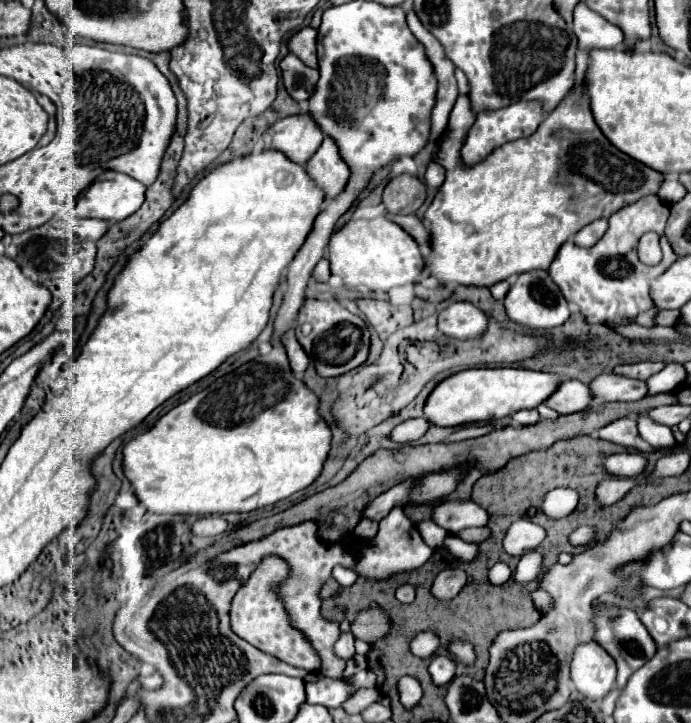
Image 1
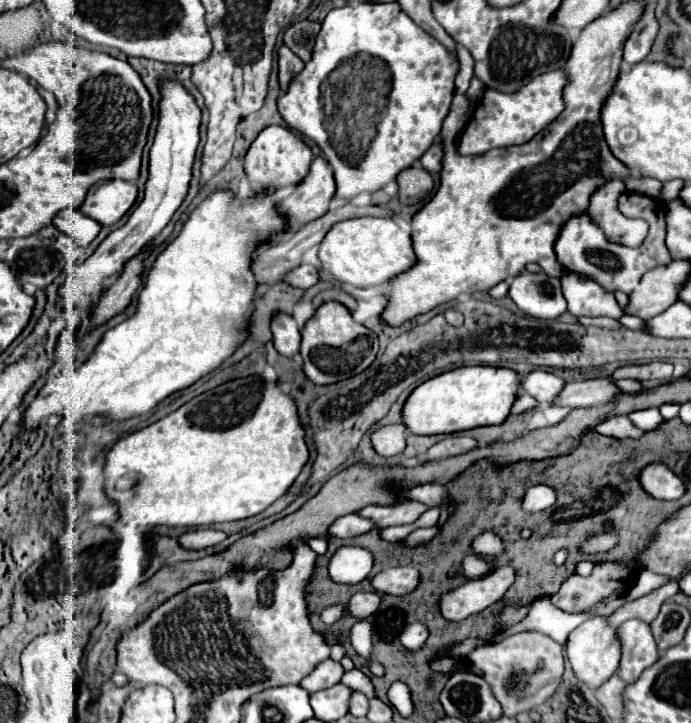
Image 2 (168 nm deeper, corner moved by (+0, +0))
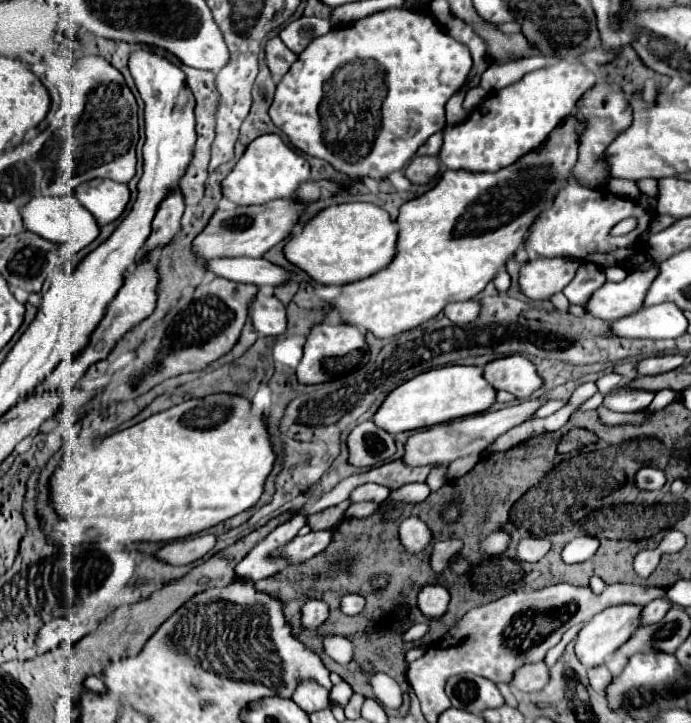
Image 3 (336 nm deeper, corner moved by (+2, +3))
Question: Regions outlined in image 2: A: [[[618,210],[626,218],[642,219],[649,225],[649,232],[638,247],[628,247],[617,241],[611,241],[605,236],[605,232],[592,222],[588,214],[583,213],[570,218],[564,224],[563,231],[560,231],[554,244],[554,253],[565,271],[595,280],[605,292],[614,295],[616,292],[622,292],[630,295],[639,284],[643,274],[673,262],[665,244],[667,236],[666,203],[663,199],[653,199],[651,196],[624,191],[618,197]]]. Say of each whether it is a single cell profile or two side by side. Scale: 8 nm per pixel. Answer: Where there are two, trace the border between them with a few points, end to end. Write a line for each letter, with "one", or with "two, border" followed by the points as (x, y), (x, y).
A: one

